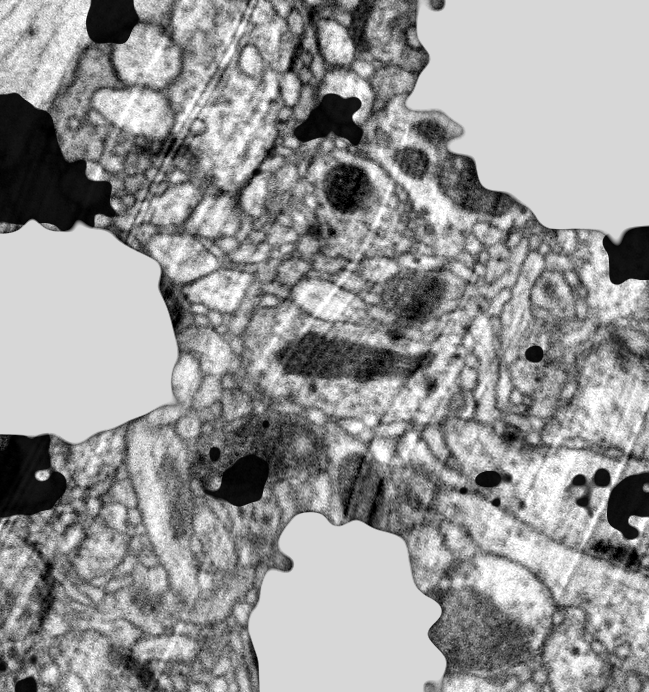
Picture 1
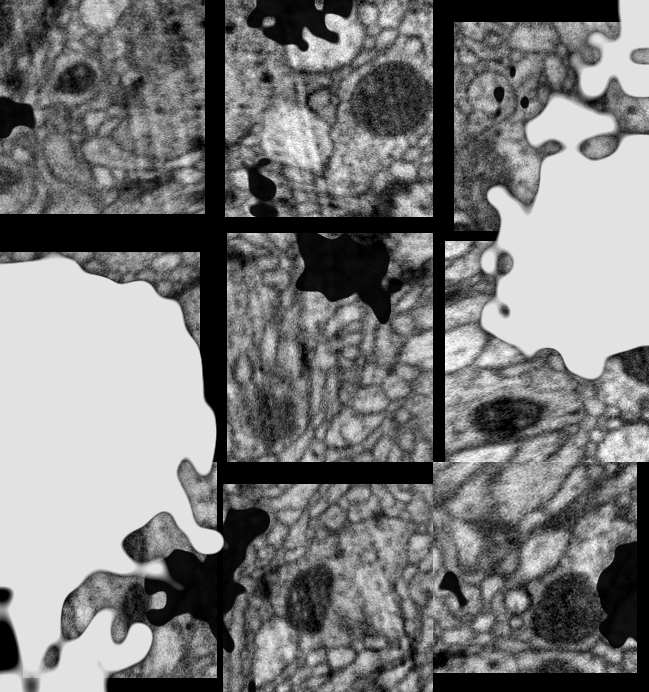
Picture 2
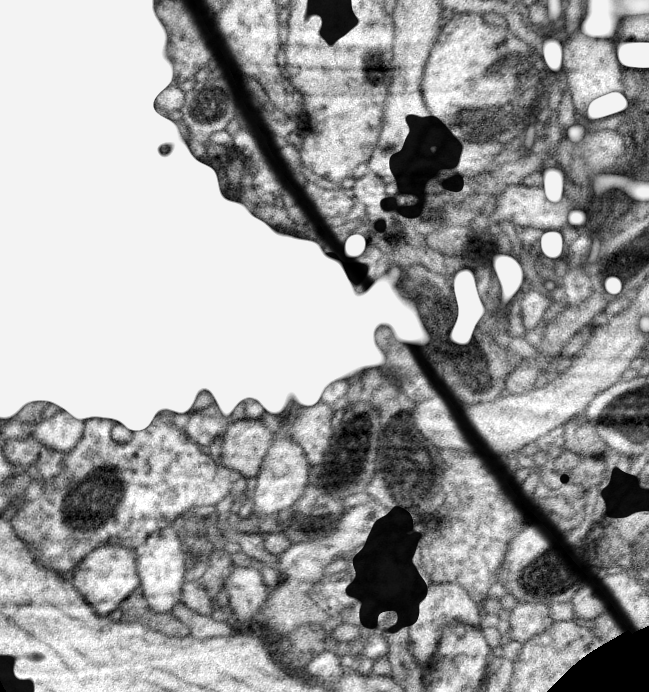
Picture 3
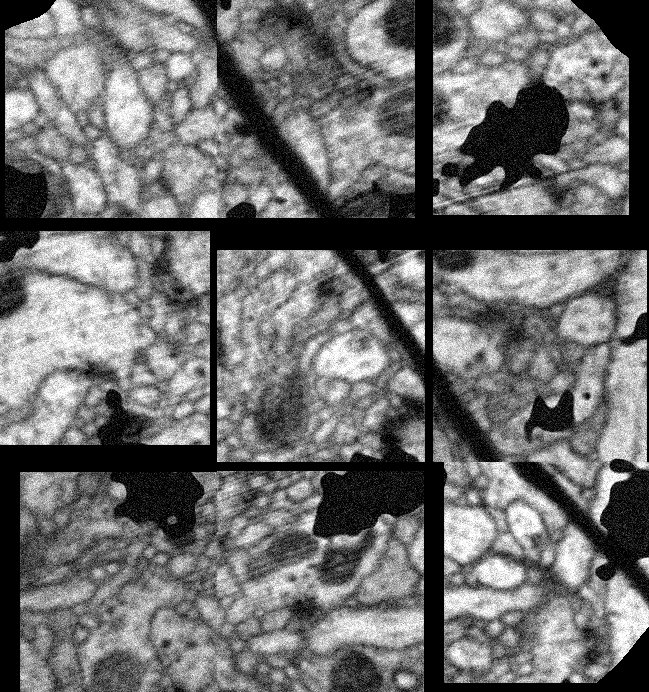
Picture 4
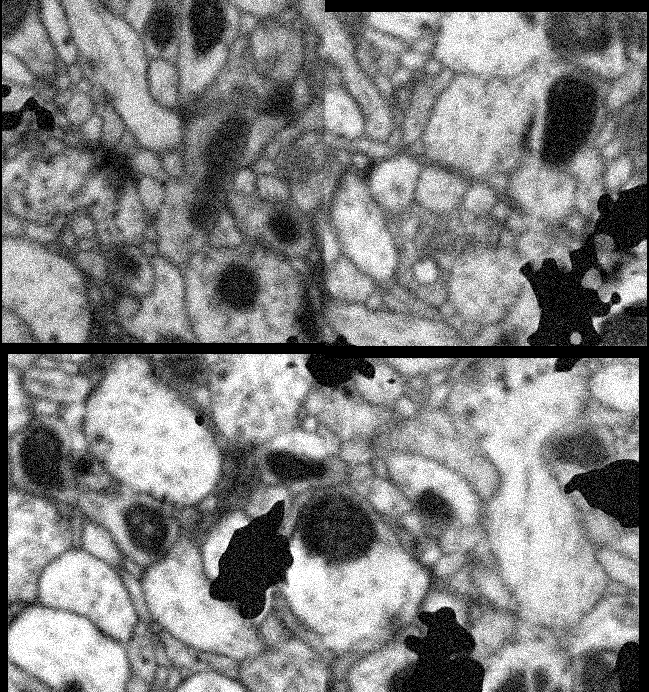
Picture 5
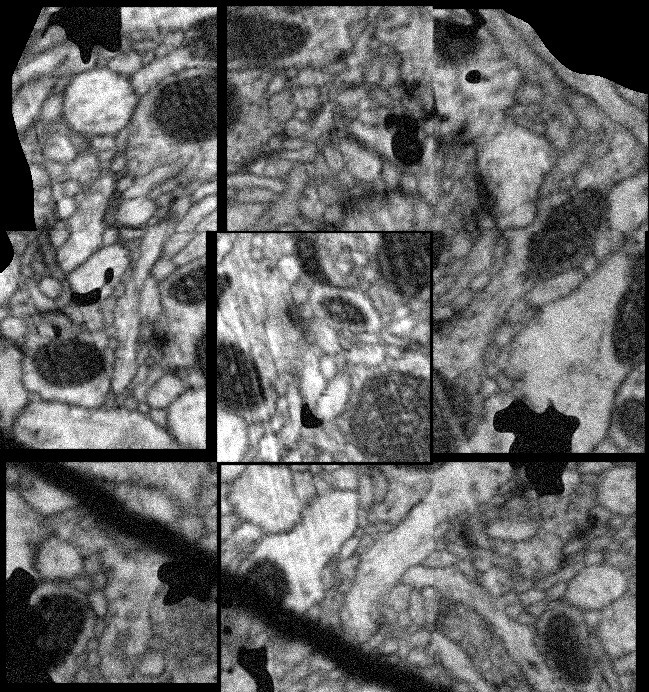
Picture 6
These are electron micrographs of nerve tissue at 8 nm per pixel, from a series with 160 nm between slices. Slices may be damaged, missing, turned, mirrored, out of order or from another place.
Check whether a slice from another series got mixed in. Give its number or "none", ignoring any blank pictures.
5

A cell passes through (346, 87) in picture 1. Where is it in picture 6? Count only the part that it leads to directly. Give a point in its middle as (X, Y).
(98, 277)

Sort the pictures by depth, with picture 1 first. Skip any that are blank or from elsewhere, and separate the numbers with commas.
1, 3, 4, 2, 6

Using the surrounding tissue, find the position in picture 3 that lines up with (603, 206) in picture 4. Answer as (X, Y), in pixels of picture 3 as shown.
(320, 645)

